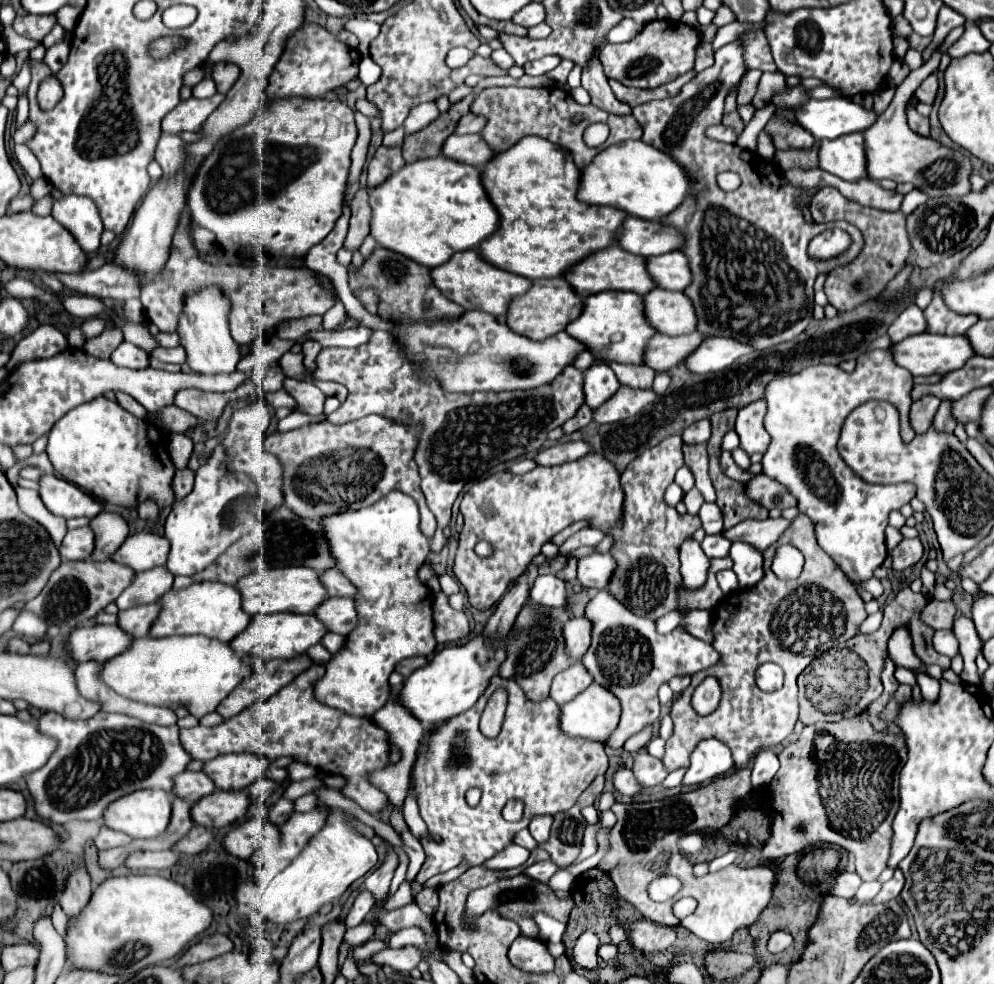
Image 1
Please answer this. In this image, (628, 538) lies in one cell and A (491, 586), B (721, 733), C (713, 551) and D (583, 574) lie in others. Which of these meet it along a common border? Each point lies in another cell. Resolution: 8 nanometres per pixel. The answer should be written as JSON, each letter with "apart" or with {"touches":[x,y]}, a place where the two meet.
{"A":{"touches":[624,503]},"B":{"touches":[717,603]},"C":{"touches":[719,558]},"D":{"touches":[615,569]}}

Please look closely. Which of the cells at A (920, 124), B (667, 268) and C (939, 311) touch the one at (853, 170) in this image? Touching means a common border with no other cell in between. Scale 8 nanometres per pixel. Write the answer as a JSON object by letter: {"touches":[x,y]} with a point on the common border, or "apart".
{"A":"apart","B":"apart","C":"apart"}

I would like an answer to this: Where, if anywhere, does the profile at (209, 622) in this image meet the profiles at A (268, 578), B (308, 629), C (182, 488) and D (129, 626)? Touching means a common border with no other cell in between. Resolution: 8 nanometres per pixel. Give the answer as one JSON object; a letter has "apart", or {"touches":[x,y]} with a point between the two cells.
{"A":{"touches":[242,601]},"B":{"touches":[242,631]},"C":"apart","D":{"touches":[157,617]}}

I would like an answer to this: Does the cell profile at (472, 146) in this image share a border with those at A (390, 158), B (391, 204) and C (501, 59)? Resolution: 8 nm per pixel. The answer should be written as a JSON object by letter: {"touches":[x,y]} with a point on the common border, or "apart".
{"A":"apart","B":{"touches":[461,161]},"C":"apart"}

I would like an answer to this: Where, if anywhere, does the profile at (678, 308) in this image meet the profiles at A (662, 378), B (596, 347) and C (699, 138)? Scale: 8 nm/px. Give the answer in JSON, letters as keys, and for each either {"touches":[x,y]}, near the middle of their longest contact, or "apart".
{"A":"apart","B":{"touches":[647,319]},"C":{"touches":[693,308]}}

